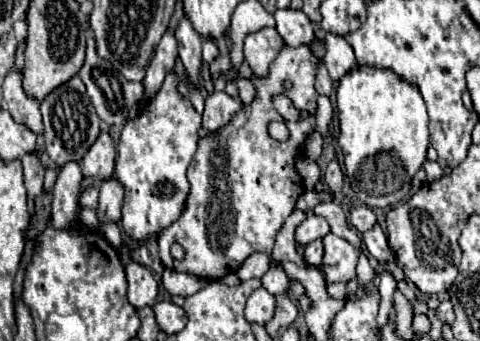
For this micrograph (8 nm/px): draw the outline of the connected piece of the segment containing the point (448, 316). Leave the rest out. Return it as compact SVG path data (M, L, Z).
M442 300L438 310L436 310L436 316L442 320L442 322L448 322L452 324L454 322L454 308L452 308L452 302L450 300Z

